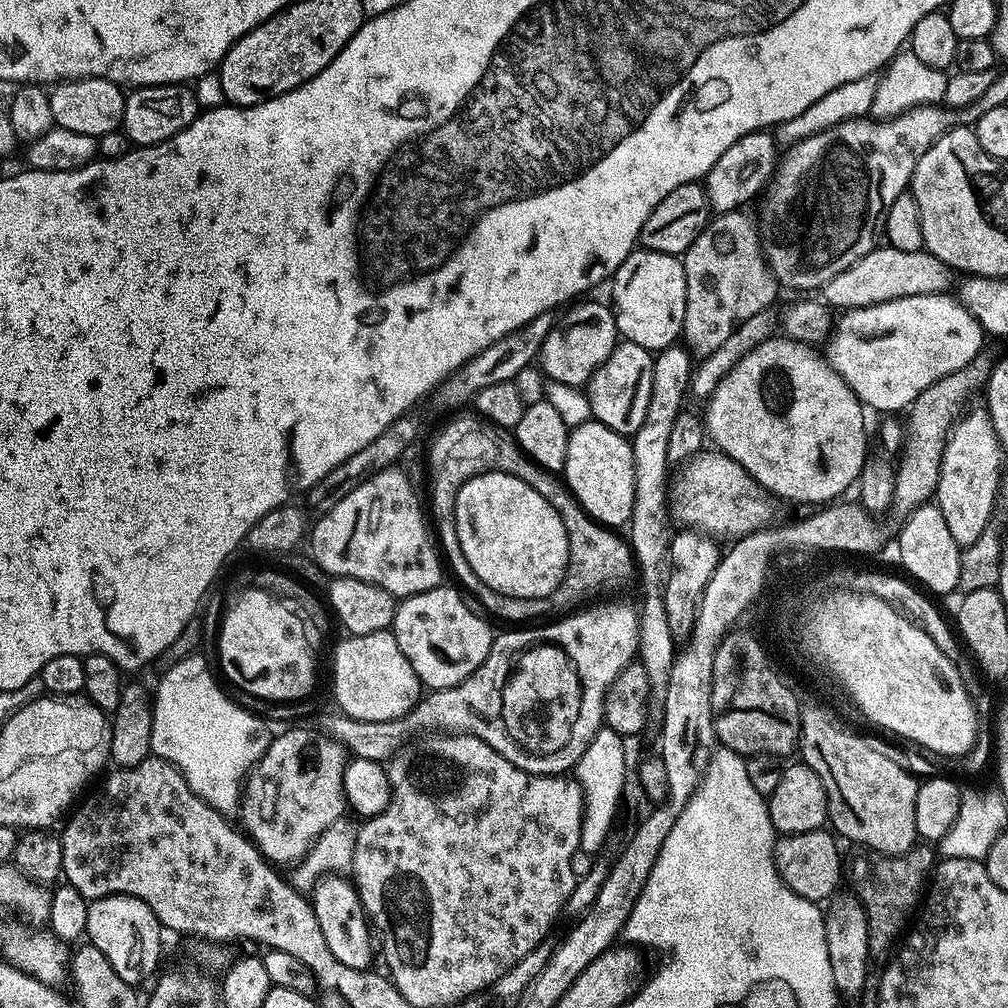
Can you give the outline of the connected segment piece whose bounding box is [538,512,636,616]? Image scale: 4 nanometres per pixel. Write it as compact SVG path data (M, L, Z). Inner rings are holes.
M568 512L559 514L567 532L568 562L565 578L548 597L538 602L541 615L548 616L573 611L576 603L594 595L599 588L616 584L622 586L636 576L635 557L631 545L621 536L618 537L609 527L586 515L584 520L568 520Z

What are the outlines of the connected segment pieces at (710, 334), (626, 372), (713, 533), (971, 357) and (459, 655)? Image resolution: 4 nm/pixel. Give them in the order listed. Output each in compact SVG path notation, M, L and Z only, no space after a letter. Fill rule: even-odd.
M740 210L721 212L715 218L709 219L708 225L682 257L686 274L686 314L682 344L700 362L714 354L740 325L759 317L760 312L766 311L776 300L778 281L760 254L760 242L756 238L751 220L742 213Z
M621 339L612 353L598 365L589 377L586 391L592 419L605 424L619 436L632 438L646 419L647 407L650 404L654 356L647 348L634 342Z
M704 450L693 456L680 468L682 470L676 477L675 475L671 477L670 487L667 489L671 519L675 523L677 520L681 529L695 530L712 538L721 538L720 536L739 538L750 532L761 531L771 521L768 519L772 516L773 497L734 458L719 450L711 451Z
M943 292L894 298L890 302L851 309L843 316L846 317L841 322L839 319L835 329L836 337L828 344L827 359L852 387L852 393L860 399L861 405L869 406L877 400L892 412L903 413L927 387L971 364L981 355L980 347L986 341L984 329L968 307L955 295Z
M447 586L405 596L397 603L390 631L425 689L449 688L462 683L482 666L486 654L490 654L494 631L473 608Z

